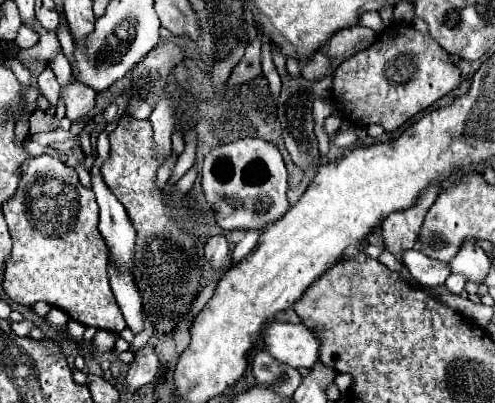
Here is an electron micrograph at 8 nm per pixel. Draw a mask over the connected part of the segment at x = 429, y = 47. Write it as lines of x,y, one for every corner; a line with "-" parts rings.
393,22
377,36
377,40
367,50
357,52
355,56
337,66
333,74
333,98
337,104
341,102
341,110
349,122
355,122
359,126
379,124
387,132
393,132
401,124
405,124
413,114
425,110
435,100
457,88
459,82
461,82
459,68
449,62
447,52
433,38
425,38
409,24

